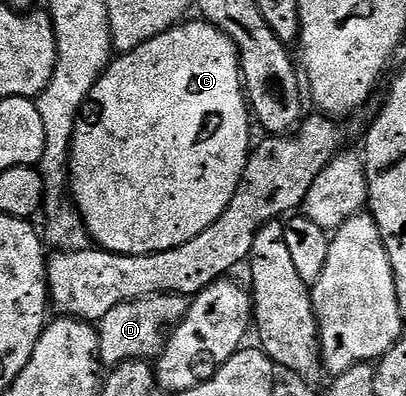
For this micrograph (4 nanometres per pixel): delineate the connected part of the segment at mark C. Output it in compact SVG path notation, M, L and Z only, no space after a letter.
M202 18L194 19L176 24L174 28L157 34L157 38L149 38L149 42L137 46L137 50L116 55L87 95L87 100L81 106L78 118L75 119L71 157L67 163L69 195L85 222L87 233L104 252L140 256L185 246L185 242L190 242L193 238L197 238L197 234L209 230L209 226L213 226L213 222L217 222L217 218L225 214L229 202L239 189L239 183L243 180L247 158L253 151L253 139L251 140L253 117L249 111L247 93L243 91L239 55L233 41L220 28L213 27Z

